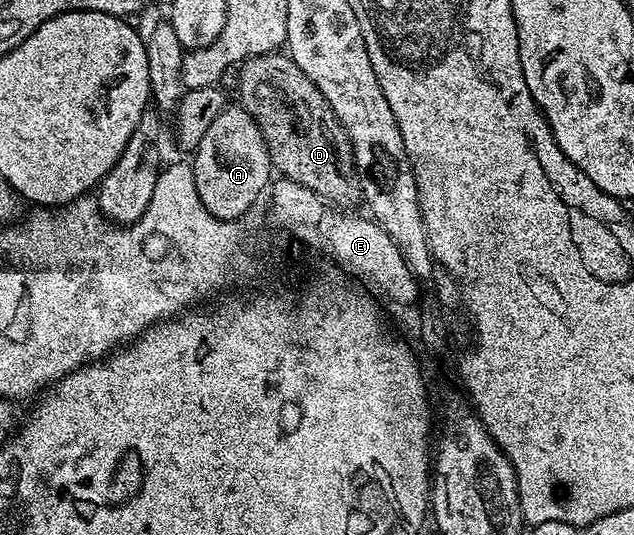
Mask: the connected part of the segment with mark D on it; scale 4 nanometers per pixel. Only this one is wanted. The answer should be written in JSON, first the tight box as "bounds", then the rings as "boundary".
{"bounds":[238,53,363,208],"boundary":[[[289,53],[256,55],[242,62],[238,71],[240,104],[254,115],[268,144],[271,167],[281,177],[304,184],[304,188],[316,192],[316,196],[335,208],[354,208],[357,202],[361,203],[363,179],[354,163],[348,132],[320,89],[293,62]]]}

